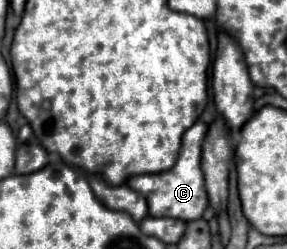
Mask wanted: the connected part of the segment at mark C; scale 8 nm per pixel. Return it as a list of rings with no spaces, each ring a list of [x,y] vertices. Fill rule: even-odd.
[[[196,121],[182,137],[182,149],[178,155],[176,165],[172,171],[158,173],[158,175],[136,175],[130,177],[128,185],[142,193],[150,205],[150,215],[152,217],[174,217],[182,221],[194,221],[200,219],[208,207],[208,197],[204,191],[204,175],[202,175],[202,143],[208,133],[208,125],[202,121]]]

